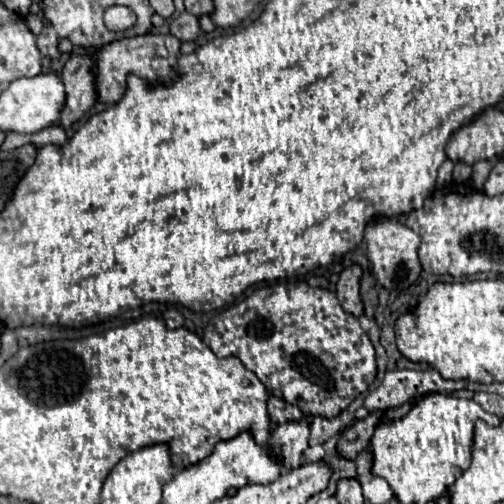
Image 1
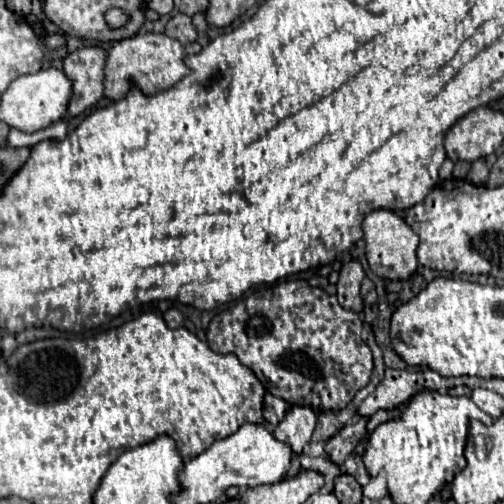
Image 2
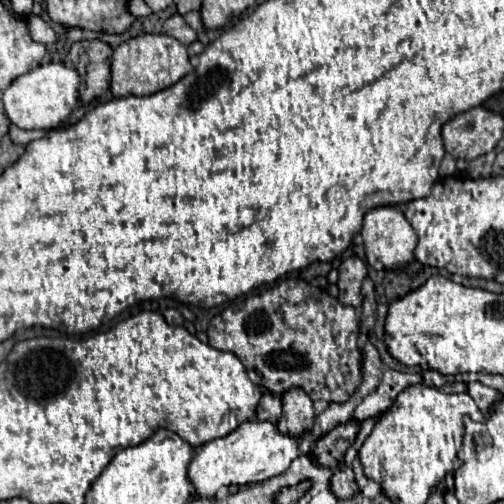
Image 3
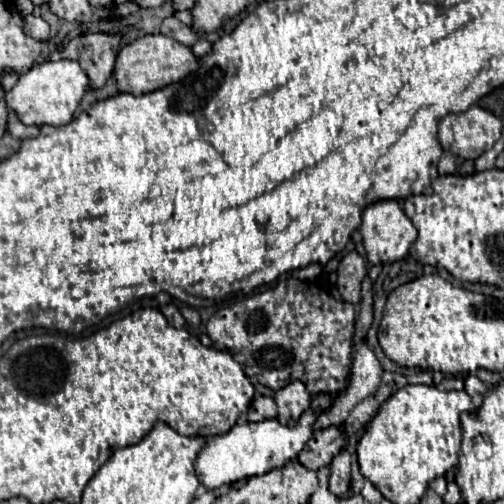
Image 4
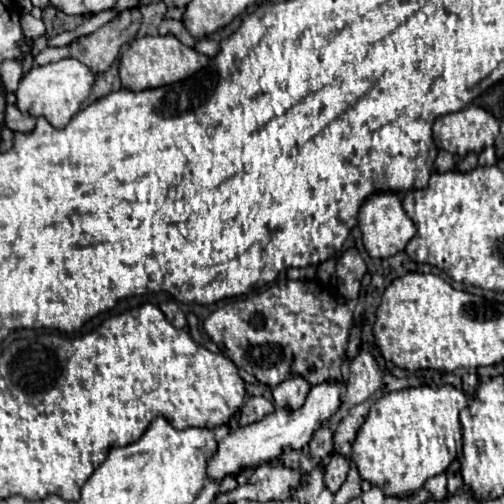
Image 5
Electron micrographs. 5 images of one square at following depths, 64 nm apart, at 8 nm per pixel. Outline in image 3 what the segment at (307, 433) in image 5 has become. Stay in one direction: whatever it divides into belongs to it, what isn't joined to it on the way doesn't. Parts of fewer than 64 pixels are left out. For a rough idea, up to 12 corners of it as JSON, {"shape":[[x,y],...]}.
{"shape":[[248,420],[196,448],[190,480],[212,498],[288,470],[300,440]]}

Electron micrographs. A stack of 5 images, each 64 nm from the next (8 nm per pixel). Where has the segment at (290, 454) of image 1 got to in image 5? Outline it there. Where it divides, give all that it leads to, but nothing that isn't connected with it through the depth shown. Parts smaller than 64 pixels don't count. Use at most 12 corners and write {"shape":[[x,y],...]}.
{"shape":[[292,376],[272,388],[278,408],[300,408],[308,380]]}

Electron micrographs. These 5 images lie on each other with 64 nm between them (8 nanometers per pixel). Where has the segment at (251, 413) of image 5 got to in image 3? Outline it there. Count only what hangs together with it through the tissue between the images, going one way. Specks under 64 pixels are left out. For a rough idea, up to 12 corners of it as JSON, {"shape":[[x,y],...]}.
{"shape":[[264,394],[256,408],[256,420],[278,422],[280,398]]}

